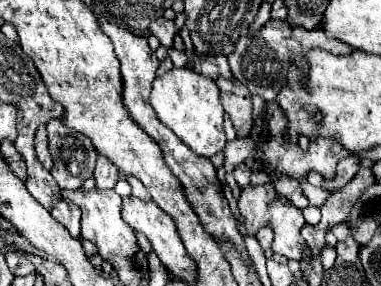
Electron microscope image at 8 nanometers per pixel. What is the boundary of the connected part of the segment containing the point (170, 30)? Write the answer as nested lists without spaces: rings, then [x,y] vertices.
[[[155,19],[151,23],[151,29],[149,29],[163,47],[171,49],[173,47],[173,37],[175,37],[175,23],[173,21],[167,21],[167,19]]]

